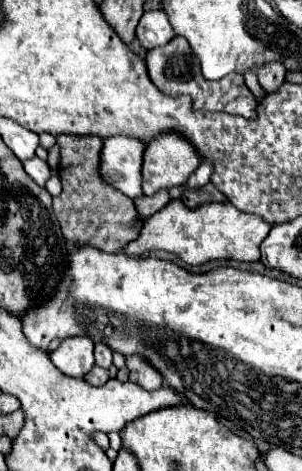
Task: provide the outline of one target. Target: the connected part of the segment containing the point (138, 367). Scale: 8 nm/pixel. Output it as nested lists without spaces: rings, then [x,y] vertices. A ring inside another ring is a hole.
[[[139,355],[127,357],[127,369],[131,371],[129,381],[137,383],[145,391],[155,391],[157,387],[163,385],[163,379],[161,379],[159,371],[155,371],[153,367],[149,367],[149,363],[145,359],[141,359]]]

